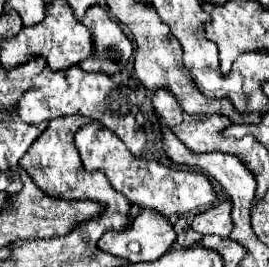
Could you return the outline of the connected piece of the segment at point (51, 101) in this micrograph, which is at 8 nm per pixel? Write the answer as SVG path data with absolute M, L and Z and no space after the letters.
M71 67L67 71L43 69L35 79L33 87L23 95L19 103L19 117L25 123L43 123L67 115L85 115L99 121L103 127L113 131L133 155L141 155L145 149L145 131L137 123L137 97L127 85L115 81L103 73L87 73L81 67Z

